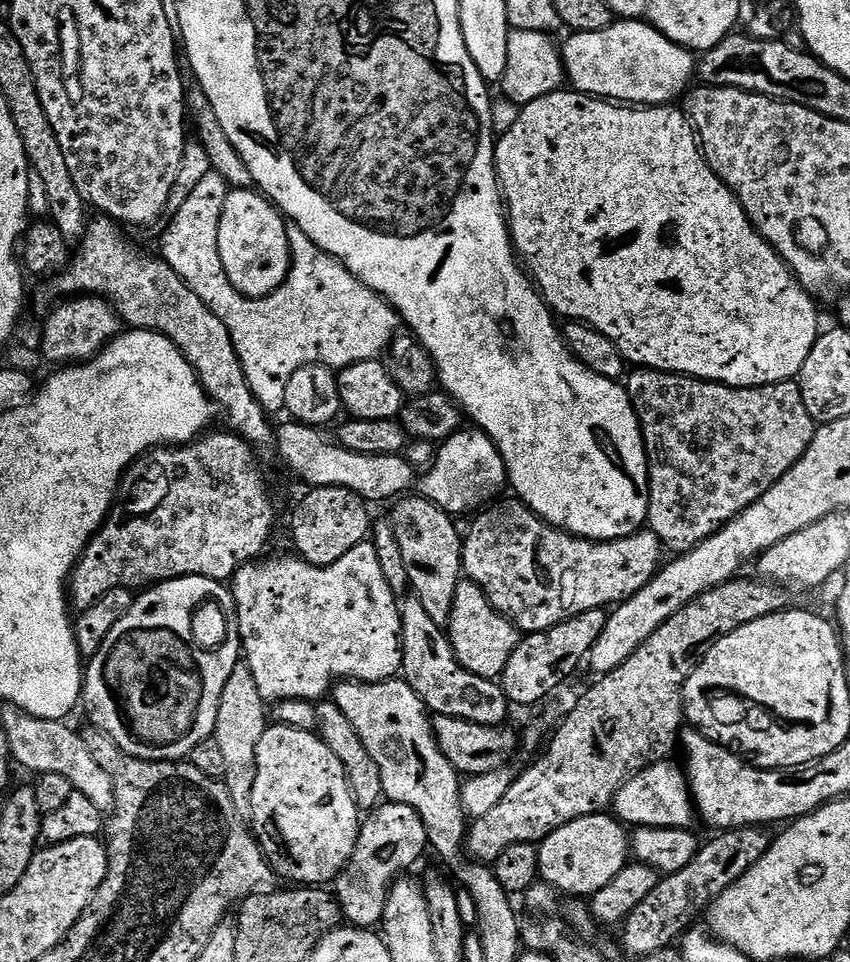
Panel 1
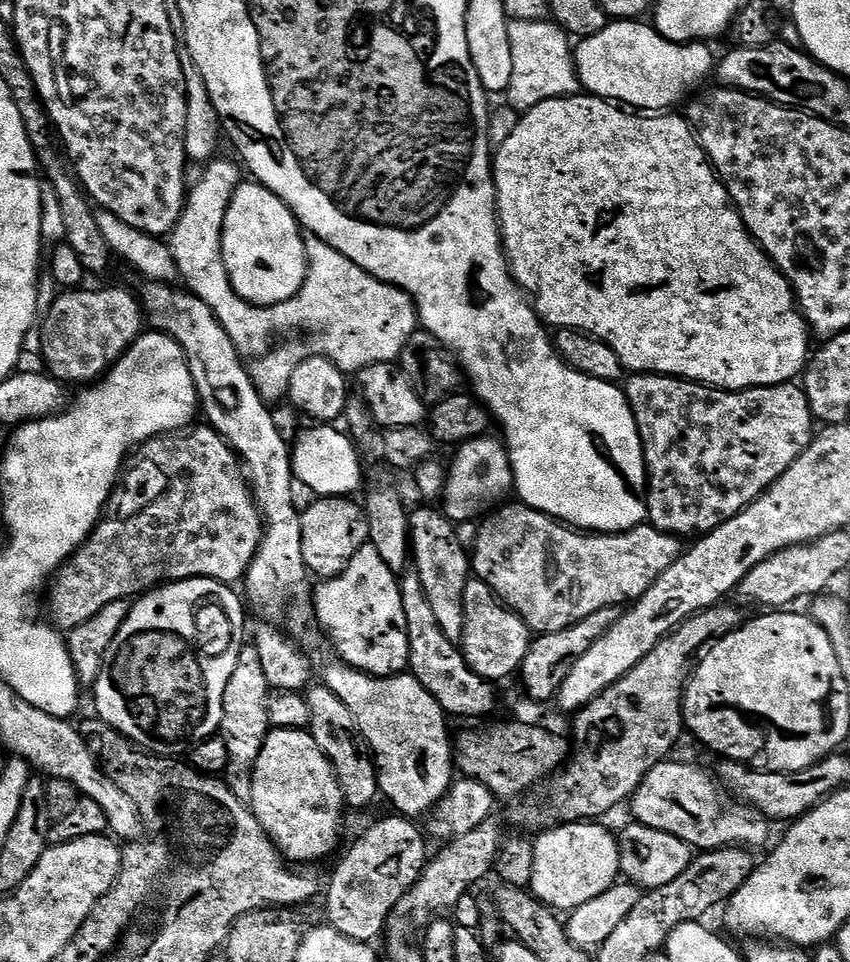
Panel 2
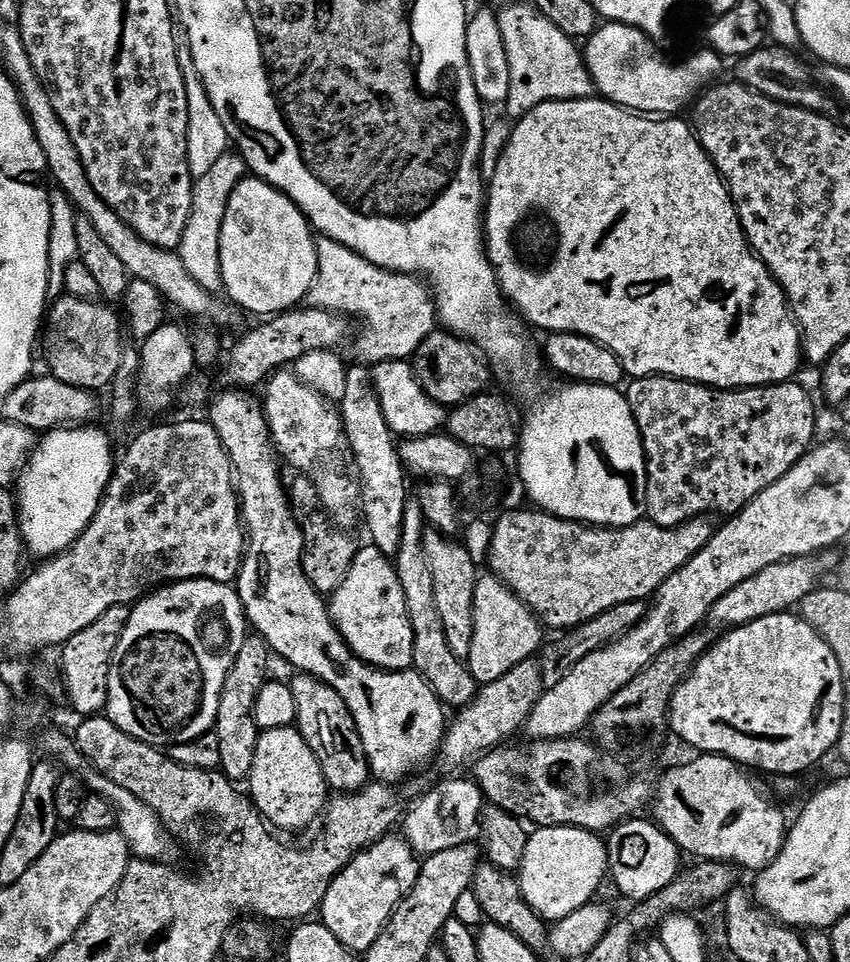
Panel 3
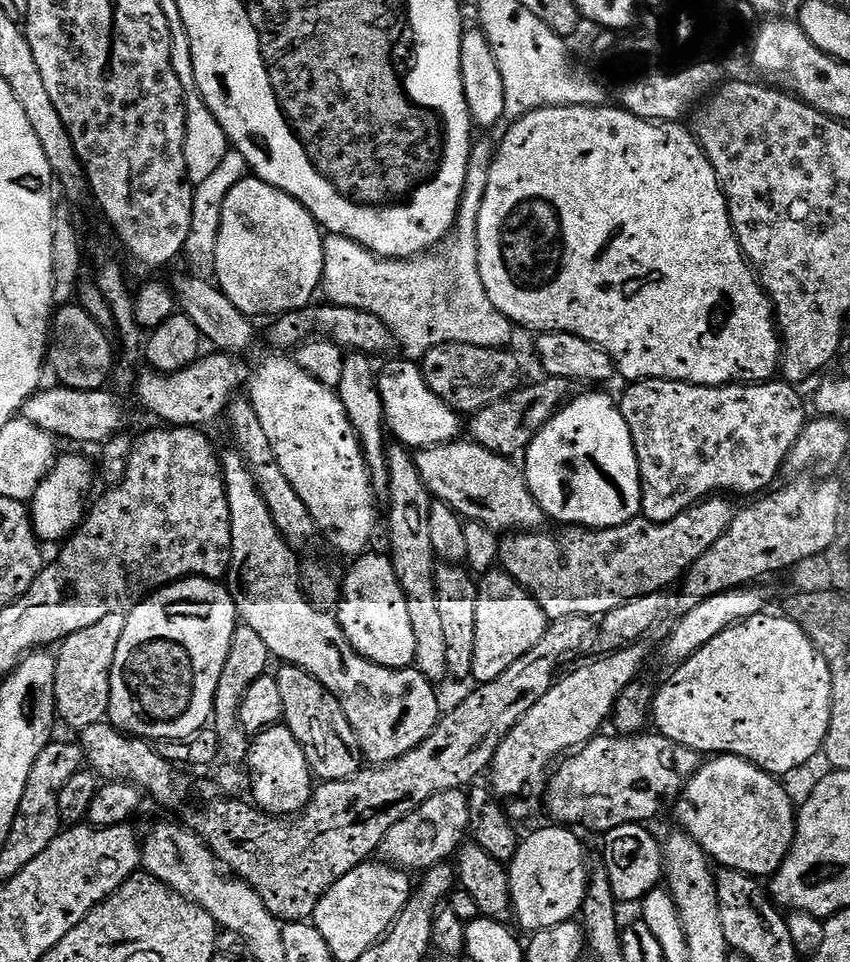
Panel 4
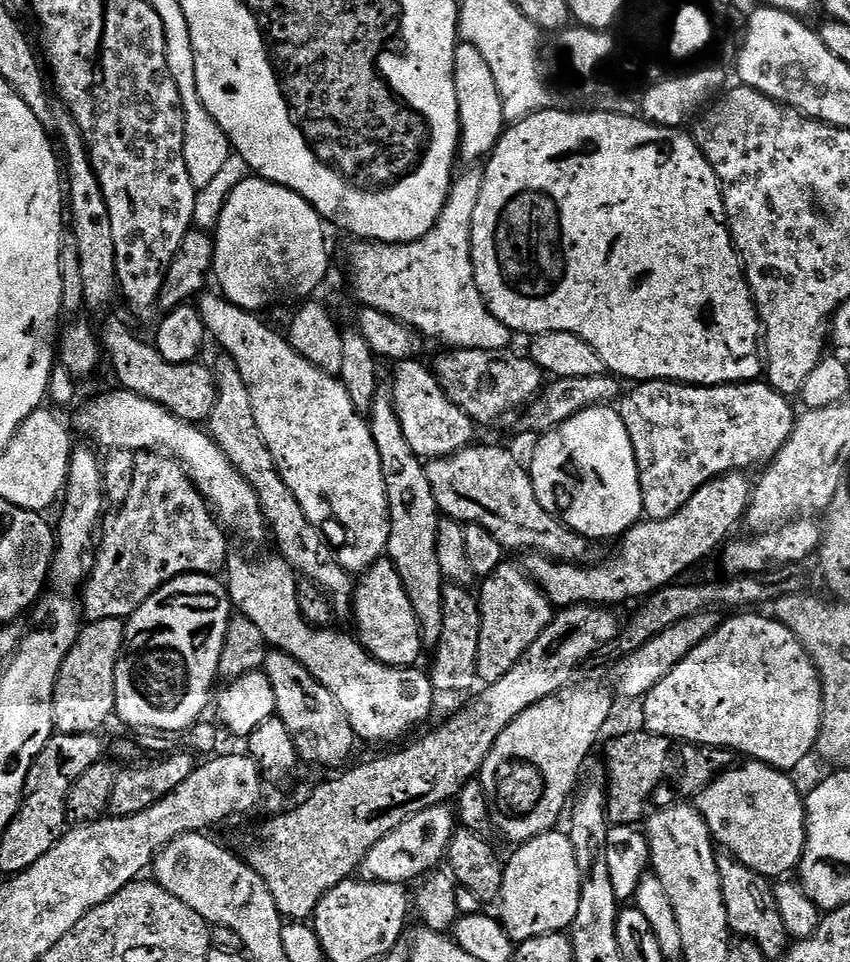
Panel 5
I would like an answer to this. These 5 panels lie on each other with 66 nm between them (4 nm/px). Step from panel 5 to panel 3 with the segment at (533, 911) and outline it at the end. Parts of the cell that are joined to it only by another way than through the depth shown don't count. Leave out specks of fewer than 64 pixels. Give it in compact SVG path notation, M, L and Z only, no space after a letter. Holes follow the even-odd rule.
M537 827L535 831L529 835L526 842L526 854L522 856L522 866L518 873L520 892L524 895L524 901L545 922L555 922L566 918L566 914L574 914L574 910L591 904L597 899L596 891L599 890L600 883L609 875L608 846L597 833L587 832L581 828Z

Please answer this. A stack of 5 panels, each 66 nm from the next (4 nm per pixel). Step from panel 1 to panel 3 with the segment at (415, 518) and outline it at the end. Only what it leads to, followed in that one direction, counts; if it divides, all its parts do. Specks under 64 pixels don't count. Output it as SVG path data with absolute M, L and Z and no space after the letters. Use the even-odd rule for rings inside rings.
M435 530L424 533L426 562L430 564L430 575L434 578L434 602L438 602L438 615L442 617L442 626L450 650L457 658L467 661L470 654L470 642L473 641L474 628L474 586L478 575L478 566L464 549L463 543L444 536Z

